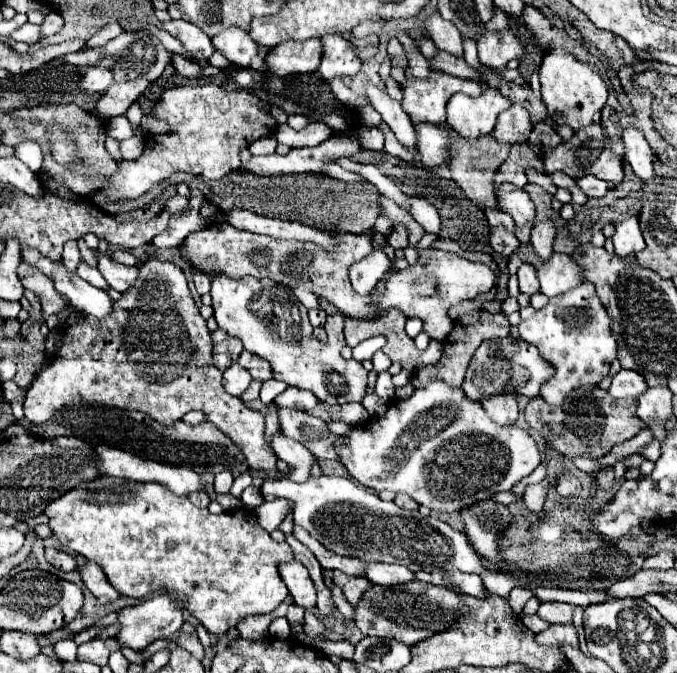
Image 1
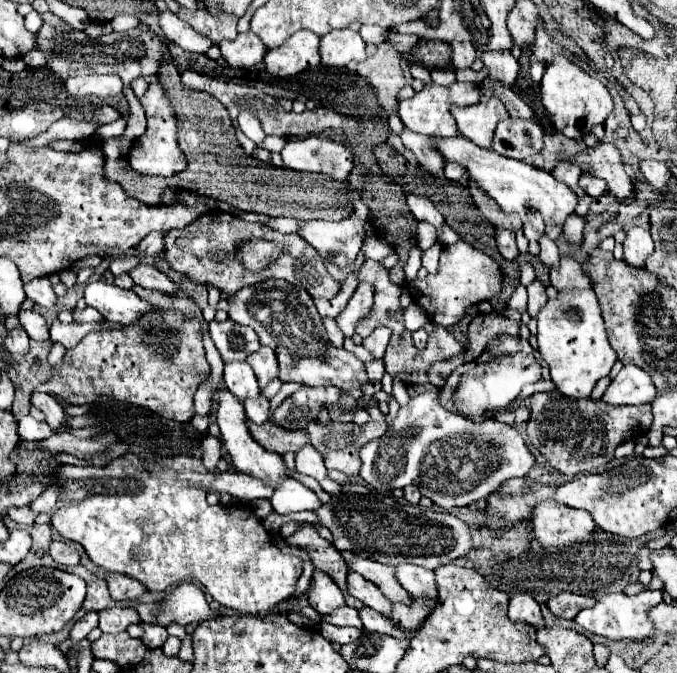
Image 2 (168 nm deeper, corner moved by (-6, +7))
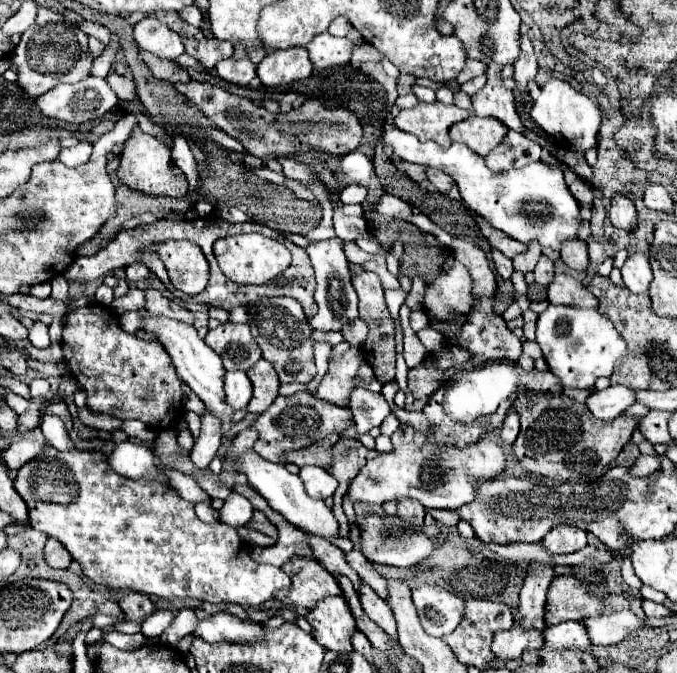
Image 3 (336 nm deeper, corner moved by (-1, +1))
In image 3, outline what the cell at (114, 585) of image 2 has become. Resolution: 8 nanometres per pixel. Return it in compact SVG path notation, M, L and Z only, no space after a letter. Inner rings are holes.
M131 592L131 594L125 594L123 600L119 602L121 610L125 612L125 618L131 620L131 622L143 622L147 616L153 614L153 602L143 596L143 594L137 594L137 592Z

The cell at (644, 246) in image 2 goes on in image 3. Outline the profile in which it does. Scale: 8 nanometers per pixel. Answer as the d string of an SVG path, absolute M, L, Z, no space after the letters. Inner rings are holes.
M635 252L635 256L627 258L627 262L621 268L621 274L623 274L625 286L631 292L635 292L635 294L649 292L649 284L653 280L653 274L651 274L651 266L649 266L649 260L645 254Z

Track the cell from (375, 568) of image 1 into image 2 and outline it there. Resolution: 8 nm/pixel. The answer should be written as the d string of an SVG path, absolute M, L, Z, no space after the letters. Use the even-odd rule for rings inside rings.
M416 564L396 566L396 580L410 596L436 596L434 572Z

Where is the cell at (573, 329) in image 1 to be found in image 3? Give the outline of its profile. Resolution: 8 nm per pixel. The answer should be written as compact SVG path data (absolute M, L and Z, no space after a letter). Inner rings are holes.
M549 304L549 308L539 314L537 344L543 350L549 370L561 378L563 388L591 388L599 376L609 378L619 366L621 358L627 354L627 342L621 338L621 334L617 334L615 326L603 314L599 314L597 310L579 310L573 306Z

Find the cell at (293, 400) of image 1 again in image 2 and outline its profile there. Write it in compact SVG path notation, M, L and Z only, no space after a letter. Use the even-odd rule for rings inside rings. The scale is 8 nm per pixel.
M330 386L300 388L278 406L278 410L272 414L272 420L282 428L302 430L304 424L316 418L324 406L340 408L338 402L340 402L338 388Z

